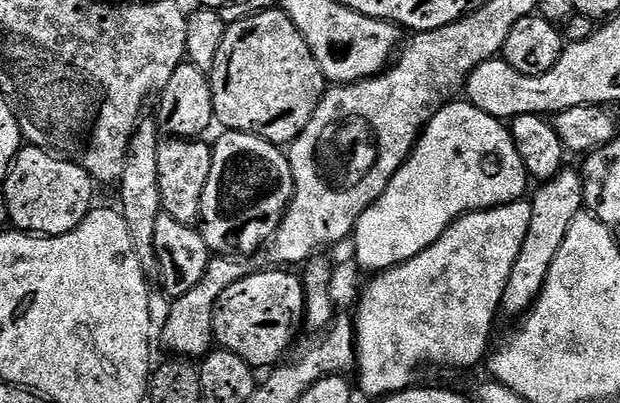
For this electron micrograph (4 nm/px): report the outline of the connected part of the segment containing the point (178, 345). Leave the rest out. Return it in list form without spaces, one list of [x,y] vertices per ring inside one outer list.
[[[212,257],[208,260],[206,273],[202,273],[202,281],[190,289],[181,299],[175,300],[168,311],[168,320],[164,323],[164,343],[173,351],[172,355],[183,357],[188,361],[200,361],[214,347],[212,322],[216,312],[216,304],[224,298],[226,289],[234,285],[234,281],[243,279],[249,274],[247,262],[236,257]]]

